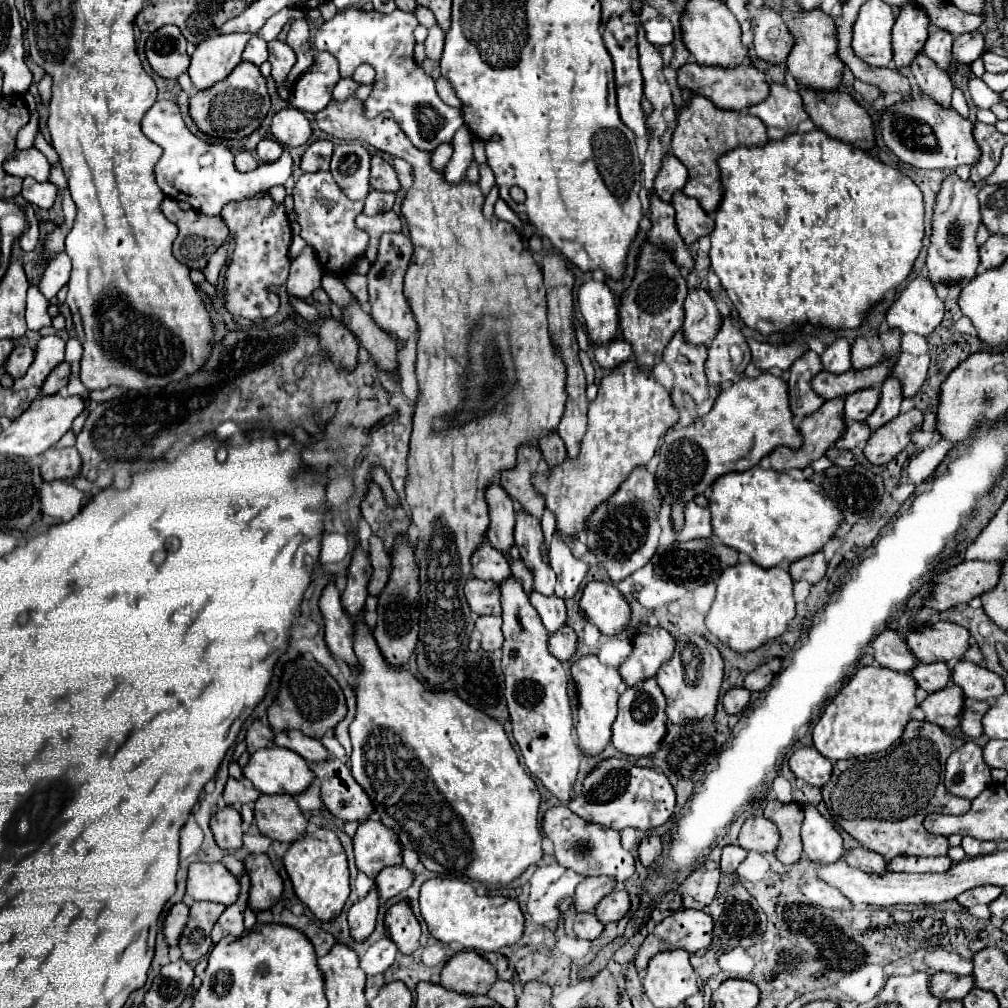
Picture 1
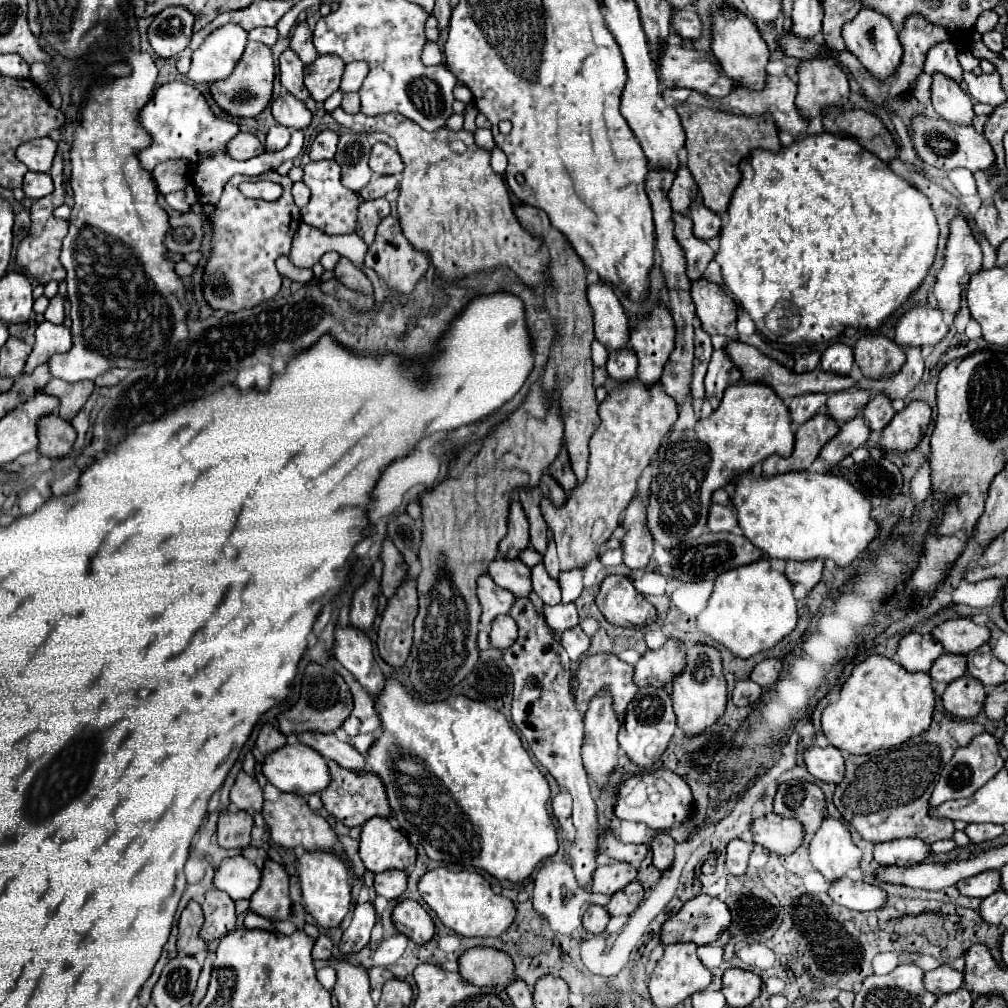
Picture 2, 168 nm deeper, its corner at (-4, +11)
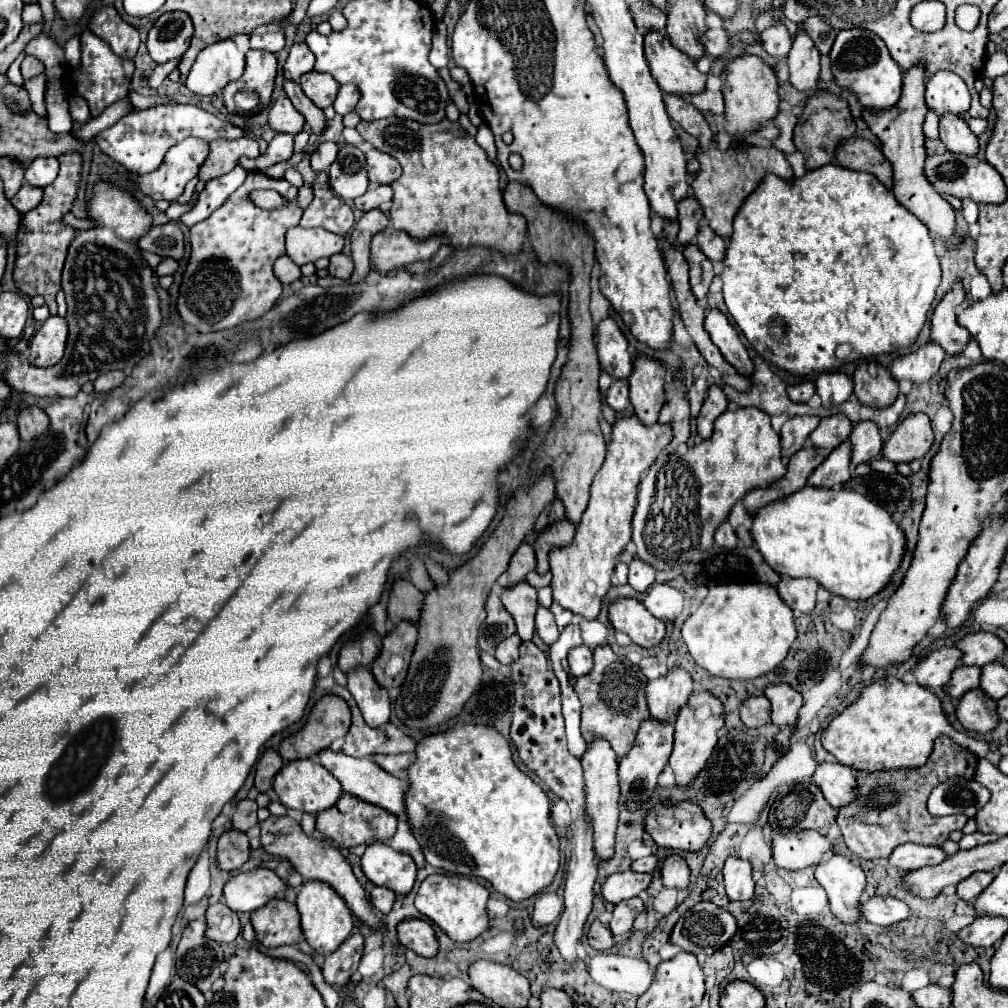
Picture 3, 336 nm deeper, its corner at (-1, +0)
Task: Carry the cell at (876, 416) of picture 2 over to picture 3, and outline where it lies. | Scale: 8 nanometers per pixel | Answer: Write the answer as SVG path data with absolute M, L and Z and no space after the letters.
M859 422L853 428L849 442L851 442L851 464L853 466L871 462L883 448L879 428L871 422Z

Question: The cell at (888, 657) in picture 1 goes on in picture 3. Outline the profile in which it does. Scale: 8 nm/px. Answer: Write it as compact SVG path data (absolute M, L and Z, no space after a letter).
M939 648L931 652L925 660L919 660L919 664L913 668L917 682L927 688L941 688L951 680L951 672L959 666L961 652L959 648Z

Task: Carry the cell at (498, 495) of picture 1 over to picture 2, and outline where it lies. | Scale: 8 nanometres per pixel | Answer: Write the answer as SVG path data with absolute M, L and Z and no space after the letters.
M514 499L510 505L510 517L508 517L508 531L504 541L500 543L500 553L504 557L518 557L522 549L530 545L530 535L528 535L528 519L522 509L522 505Z

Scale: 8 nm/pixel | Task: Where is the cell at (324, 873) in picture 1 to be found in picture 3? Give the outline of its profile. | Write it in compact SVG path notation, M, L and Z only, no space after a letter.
M319 880L305 882L301 892L297 894L297 910L301 914L301 928L309 946L321 956L335 952L351 936L353 914L343 902L343 898L337 896L333 888L329 888L325 882L319 882Z

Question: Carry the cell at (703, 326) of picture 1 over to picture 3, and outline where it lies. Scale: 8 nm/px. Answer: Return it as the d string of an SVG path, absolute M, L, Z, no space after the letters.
M711 310L705 316L705 330L709 332L711 340L717 344L725 360L743 376L753 374L753 362L747 354L747 348L743 346L737 330L729 324L727 316L719 310Z

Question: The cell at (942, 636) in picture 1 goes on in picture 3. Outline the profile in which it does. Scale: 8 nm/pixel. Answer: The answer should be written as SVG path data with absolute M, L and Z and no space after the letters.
M975 632L957 642L963 652L961 664L965 666L983 666L999 660L1005 654L1005 644L999 636L989 632Z

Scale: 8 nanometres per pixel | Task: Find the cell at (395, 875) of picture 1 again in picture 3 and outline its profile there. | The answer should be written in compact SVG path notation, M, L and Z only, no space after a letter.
M375 886L375 888L371 890L371 904L373 904L379 912L387 914L387 912L391 910L393 902L395 902L395 894L393 894L391 890L379 888L379 886Z

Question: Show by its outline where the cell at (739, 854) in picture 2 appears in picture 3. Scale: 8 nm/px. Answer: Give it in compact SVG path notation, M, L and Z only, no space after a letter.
M729 858L723 866L723 884L729 900L751 900L755 882L751 878L751 864L741 858Z

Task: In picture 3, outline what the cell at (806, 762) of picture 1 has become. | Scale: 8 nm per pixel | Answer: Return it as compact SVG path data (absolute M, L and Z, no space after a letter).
M819 764L813 782L821 788L825 800L835 806L843 808L853 802L855 790L857 790L857 778L855 772L849 766L843 764Z

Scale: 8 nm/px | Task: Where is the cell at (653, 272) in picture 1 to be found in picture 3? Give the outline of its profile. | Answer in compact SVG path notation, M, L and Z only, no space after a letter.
M639 356L635 360L633 372L629 376L629 394L635 416L645 426L653 426L657 422L657 416L667 400L663 390L663 378L665 368L657 360L647 356Z

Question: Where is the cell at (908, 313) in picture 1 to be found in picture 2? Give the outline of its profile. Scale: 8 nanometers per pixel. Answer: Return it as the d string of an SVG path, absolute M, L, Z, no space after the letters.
M918 303L898 319L894 341L902 347L932 347L946 333L948 325L942 309L934 303Z

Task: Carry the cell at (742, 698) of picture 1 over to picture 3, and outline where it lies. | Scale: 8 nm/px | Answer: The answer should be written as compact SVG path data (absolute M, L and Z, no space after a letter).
M751 696L741 706L741 720L747 728L761 728L769 722L771 702L765 696Z

